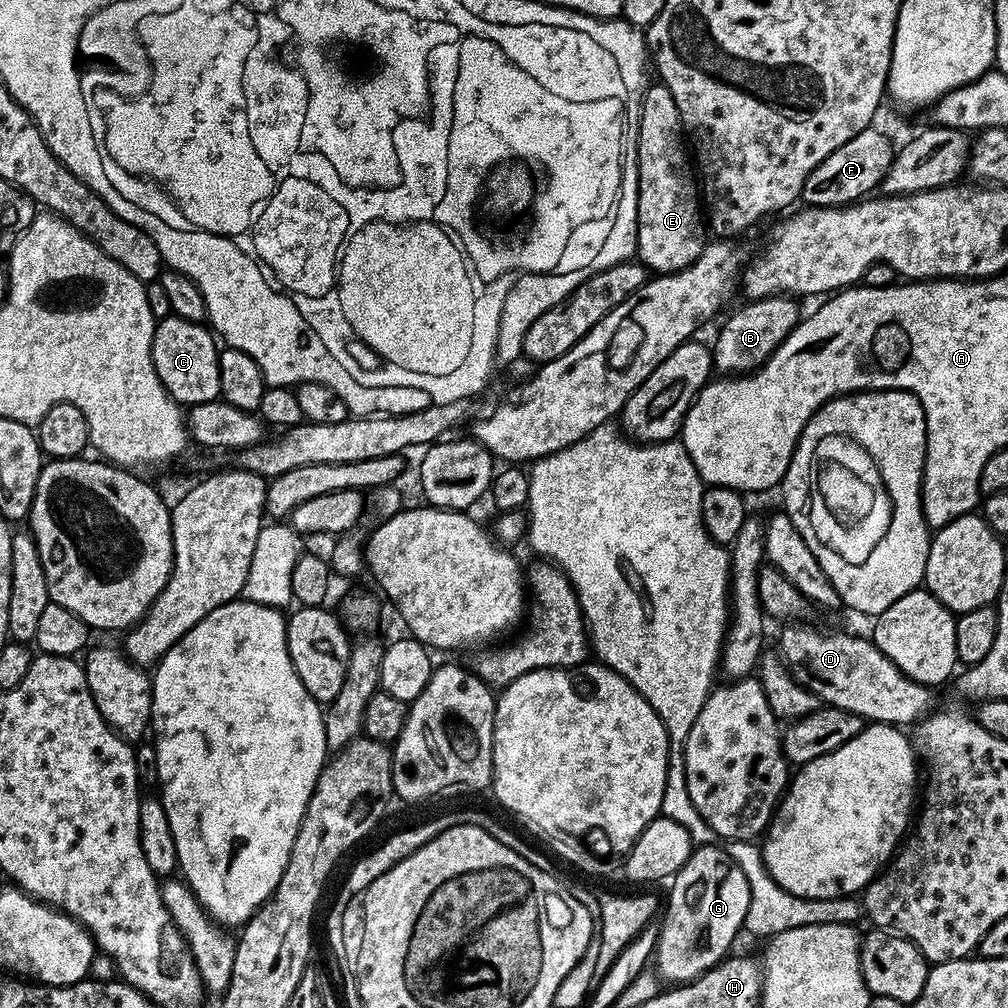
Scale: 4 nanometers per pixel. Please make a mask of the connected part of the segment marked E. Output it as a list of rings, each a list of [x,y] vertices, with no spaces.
[[[649,83],[640,99],[638,126],[638,214],[634,217],[634,252],[656,274],[677,272],[700,257],[706,243],[702,192],[686,147],[678,102],[664,84]]]

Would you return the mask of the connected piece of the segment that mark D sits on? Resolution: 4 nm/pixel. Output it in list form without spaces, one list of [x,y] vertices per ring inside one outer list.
[[[808,622],[793,623],[788,626],[793,628],[788,628],[781,634],[778,655],[788,665],[788,670],[795,676],[796,681],[804,688],[809,688],[825,705],[850,710],[863,716],[868,722],[893,726],[915,725],[933,711],[933,689],[902,674],[902,670],[898,670],[898,666],[894,666],[894,662],[890,662],[890,658],[886,658],[886,654],[882,654],[882,650],[878,650],[871,639],[847,636],[844,632],[819,632],[818,629],[804,623]]]

